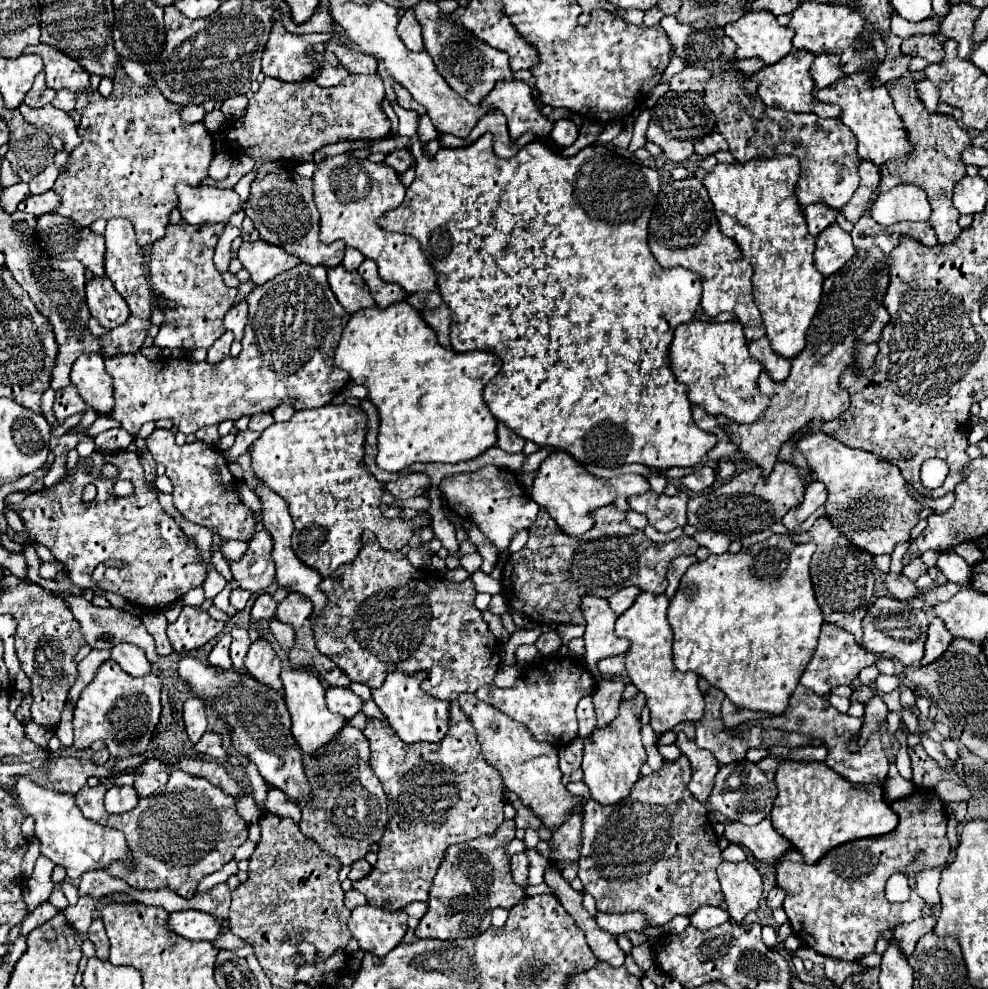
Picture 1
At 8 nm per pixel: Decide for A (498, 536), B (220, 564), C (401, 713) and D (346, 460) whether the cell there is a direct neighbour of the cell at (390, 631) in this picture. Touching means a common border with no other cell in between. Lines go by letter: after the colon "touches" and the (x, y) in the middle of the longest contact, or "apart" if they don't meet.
A: apart
B: apart
C: touches (421, 682)
D: touches (360, 548)

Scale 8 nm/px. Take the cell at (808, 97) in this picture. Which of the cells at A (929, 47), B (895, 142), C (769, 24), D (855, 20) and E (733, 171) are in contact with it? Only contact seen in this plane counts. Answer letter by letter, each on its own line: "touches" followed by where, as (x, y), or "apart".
A: apart
B: touches (827, 102)
C: touches (780, 60)
D: touches (805, 50)
E: apart

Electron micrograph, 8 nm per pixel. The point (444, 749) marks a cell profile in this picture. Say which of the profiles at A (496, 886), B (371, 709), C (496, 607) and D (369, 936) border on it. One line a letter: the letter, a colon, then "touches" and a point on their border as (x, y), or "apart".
A: touches (456, 844)
B: touches (378, 721)
C: apart
D: touches (374, 906)

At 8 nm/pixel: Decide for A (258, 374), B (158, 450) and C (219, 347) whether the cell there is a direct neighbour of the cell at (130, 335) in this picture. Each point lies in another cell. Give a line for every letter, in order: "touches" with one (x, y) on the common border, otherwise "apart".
A: touches (122, 354)
B: apart
C: apart

